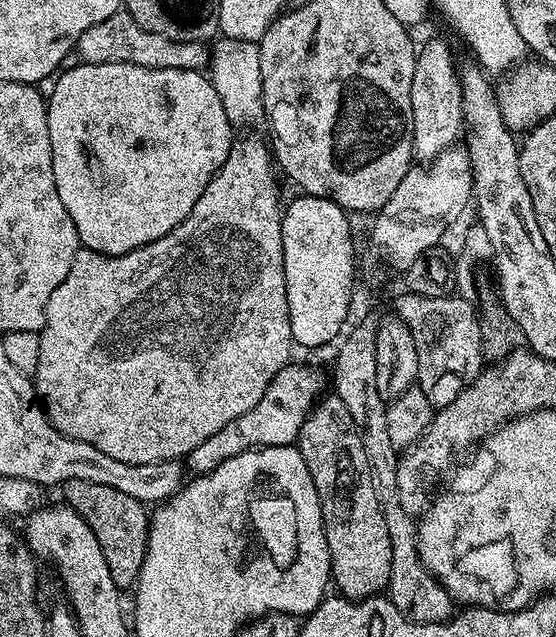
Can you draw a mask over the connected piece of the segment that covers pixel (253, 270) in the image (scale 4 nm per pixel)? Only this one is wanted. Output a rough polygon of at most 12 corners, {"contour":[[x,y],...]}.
{"contour":[[236,138],[193,213],[80,249],[36,396],[180,460],[293,359],[283,211]]}

